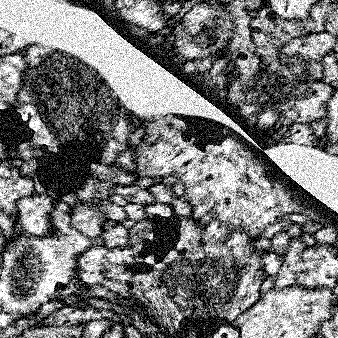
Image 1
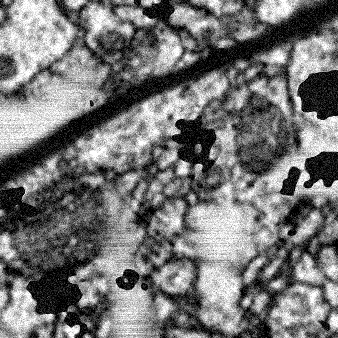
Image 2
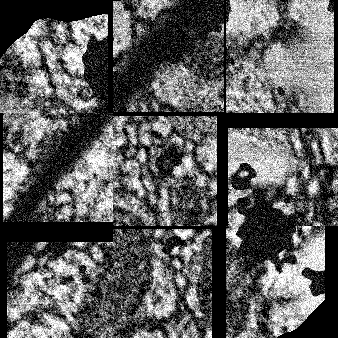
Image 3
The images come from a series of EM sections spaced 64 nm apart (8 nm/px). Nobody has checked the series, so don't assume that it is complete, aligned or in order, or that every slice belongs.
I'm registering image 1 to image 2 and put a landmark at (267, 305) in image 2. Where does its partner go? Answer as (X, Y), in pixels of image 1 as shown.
(45, 314)

